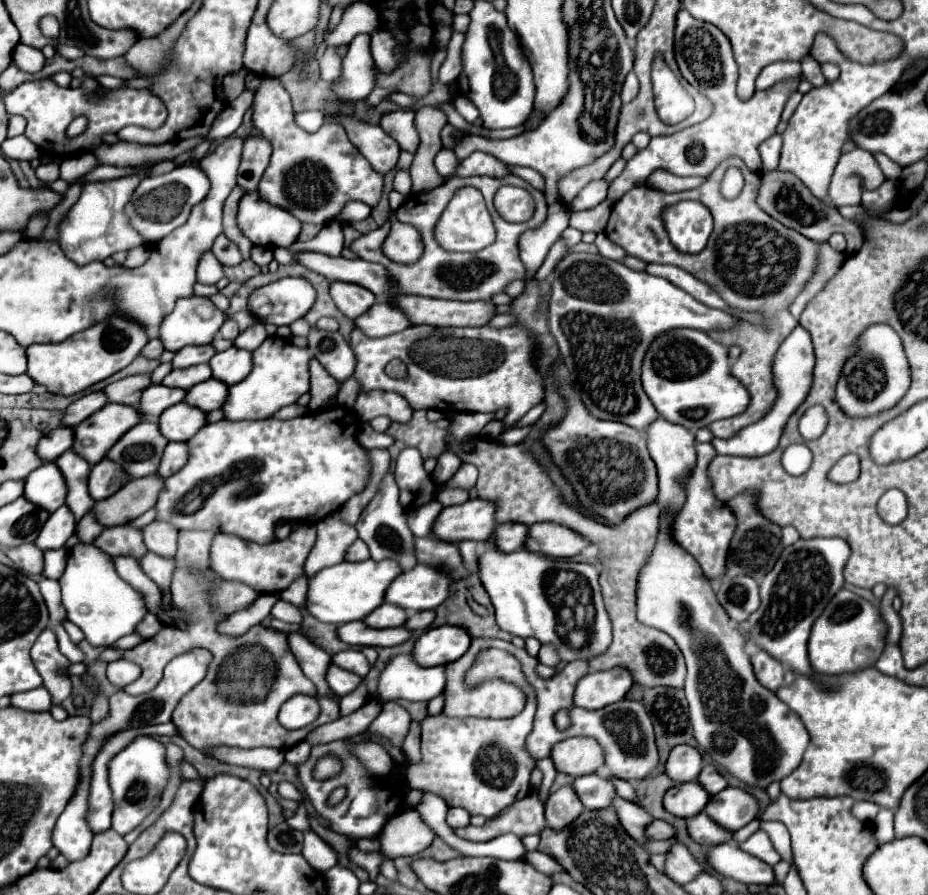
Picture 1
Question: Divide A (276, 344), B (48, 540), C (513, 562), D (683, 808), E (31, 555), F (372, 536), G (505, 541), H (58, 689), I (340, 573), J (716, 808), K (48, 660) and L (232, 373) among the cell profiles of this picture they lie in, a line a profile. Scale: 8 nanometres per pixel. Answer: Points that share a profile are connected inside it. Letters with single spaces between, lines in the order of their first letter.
A
B
C
D
E
F
G
H K
I
J
L

